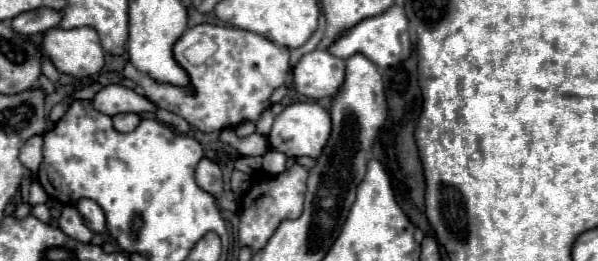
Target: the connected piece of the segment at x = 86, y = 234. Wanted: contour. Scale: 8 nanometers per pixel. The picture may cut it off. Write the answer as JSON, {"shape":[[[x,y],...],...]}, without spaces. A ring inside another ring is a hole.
{"shape":[[[65,206],[63,208],[61,218],[59,218],[59,228],[67,236],[71,236],[73,240],[79,240],[79,242],[91,242],[91,238],[93,238],[93,232],[83,224],[75,206]]]}

